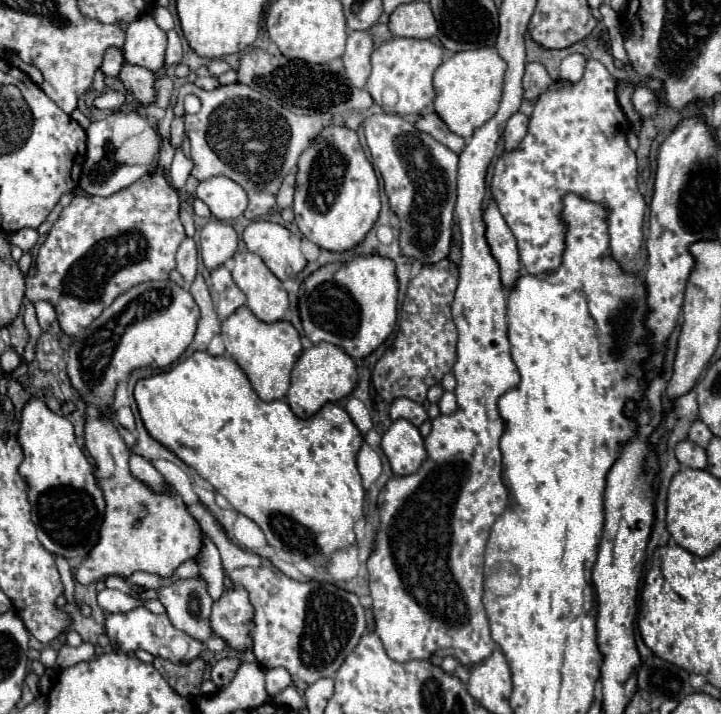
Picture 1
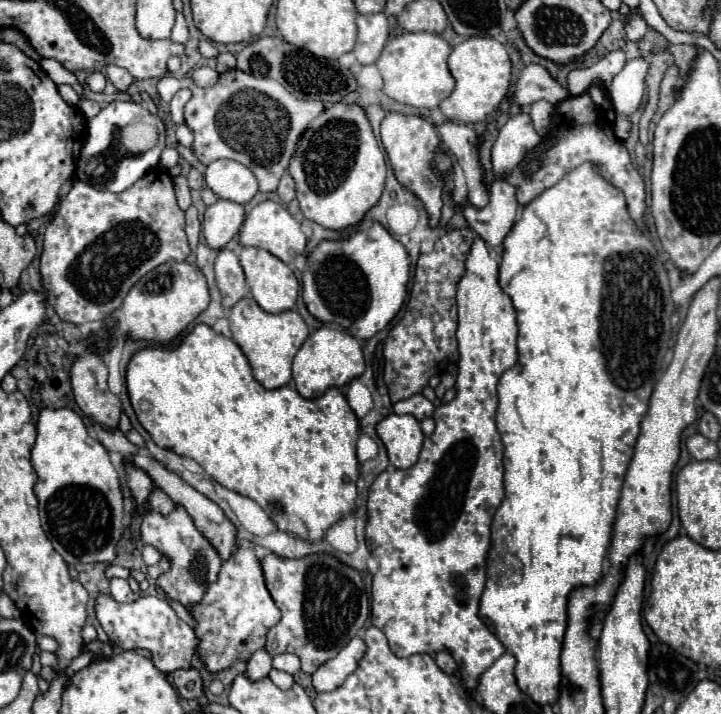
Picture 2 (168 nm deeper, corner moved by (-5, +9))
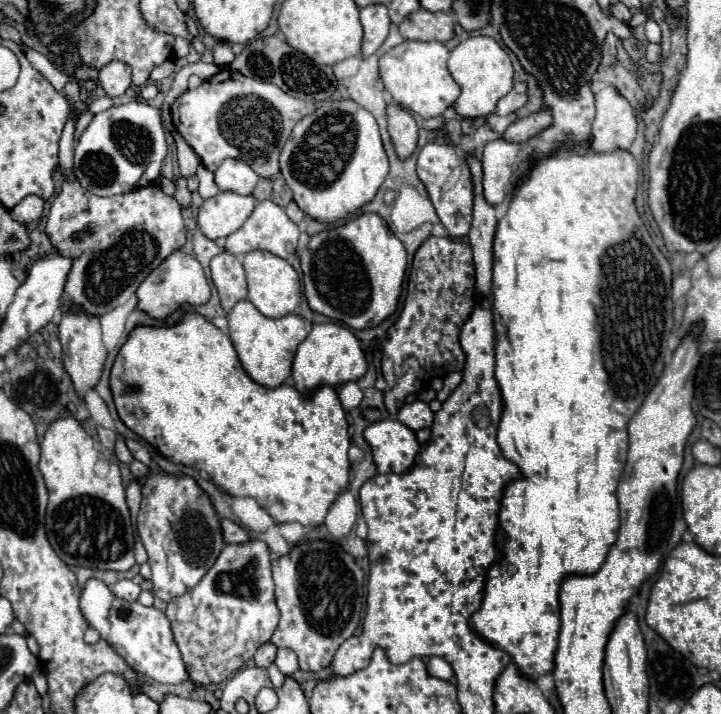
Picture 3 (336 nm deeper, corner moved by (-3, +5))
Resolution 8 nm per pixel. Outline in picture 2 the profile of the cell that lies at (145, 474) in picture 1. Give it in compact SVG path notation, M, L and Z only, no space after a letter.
M138 452L138 454L134 456L134 464L136 464L138 468L142 468L144 472L148 472L148 476L150 476L176 504L182 504L182 506L186 508L186 512L194 518L194 524L198 526L198 530L212 542L212 546L218 550L218 554L220 554L222 560L226 560L226 558L232 554L232 548L236 546L236 526L226 518L226 514L222 512L222 508L220 508L218 504L214 504L212 500L208 500L206 496L202 496L200 492L196 492L192 486L184 484L174 472L166 470L158 460L154 460L152 456L148 456L148 454L144 454L144 452Z

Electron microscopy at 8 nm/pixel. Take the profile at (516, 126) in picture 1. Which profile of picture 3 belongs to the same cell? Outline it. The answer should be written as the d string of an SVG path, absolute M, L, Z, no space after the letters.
M504 138L492 140L484 146L484 196L486 200L496 206L500 204L510 188L512 188L512 174L522 152L522 144L508 142Z

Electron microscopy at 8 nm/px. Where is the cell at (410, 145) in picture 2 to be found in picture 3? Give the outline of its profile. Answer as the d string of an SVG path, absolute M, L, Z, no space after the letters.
M396 104L388 106L388 134L400 160L406 160L414 154L418 146L418 126L410 112L404 112Z

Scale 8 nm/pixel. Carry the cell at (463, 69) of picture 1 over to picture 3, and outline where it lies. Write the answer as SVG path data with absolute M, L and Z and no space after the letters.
M470 36L460 42L448 60L448 70L456 84L460 86L460 96L454 102L454 110L462 118L486 118L496 110L496 104L502 96L506 96L514 84L514 70L510 56L502 50L502 46L488 36Z

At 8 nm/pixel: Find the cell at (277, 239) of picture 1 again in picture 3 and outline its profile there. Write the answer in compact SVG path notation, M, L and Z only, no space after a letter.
M262 200L254 212L250 214L250 218L234 232L226 238L226 250L234 256L238 254L246 254L246 252L252 252L252 250L266 250L274 256L280 256L280 258L290 258L294 252L296 252L296 244L298 244L298 236L300 236L300 230L298 226L286 216L286 212L274 204L272 200Z

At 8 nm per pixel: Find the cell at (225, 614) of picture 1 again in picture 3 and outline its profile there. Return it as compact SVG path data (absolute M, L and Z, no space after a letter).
M248 540L242 544L226 544L218 560L214 562L214 566L208 570L208 574L190 592L168 602L166 616L172 624L174 640L182 652L190 680L198 686L220 684L228 680L234 672L238 672L252 660L254 652L264 642L270 640L280 620L280 612L274 600L274 582L272 582L272 572L270 572L268 546L260 540Z

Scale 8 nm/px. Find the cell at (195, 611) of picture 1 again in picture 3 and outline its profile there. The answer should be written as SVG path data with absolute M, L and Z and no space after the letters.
M152 474L146 478L142 484L138 532L148 550L148 562L152 566L152 592L164 602L192 590L192 586L206 576L224 548L220 518L216 516L208 496L190 476Z

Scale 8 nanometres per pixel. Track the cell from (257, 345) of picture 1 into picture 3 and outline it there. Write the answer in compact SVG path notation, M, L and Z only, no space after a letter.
M240 300L228 312L228 334L248 376L266 388L284 384L284 380L290 376L296 348L308 336L306 324L300 316L288 314L282 318L268 318L258 312L250 300Z

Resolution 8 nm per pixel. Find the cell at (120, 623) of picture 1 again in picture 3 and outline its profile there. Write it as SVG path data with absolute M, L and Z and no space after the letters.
M88 580L80 596L80 608L84 618L100 636L126 660L126 664L160 684L180 684L188 680L182 654L174 642L174 634L166 614L154 606L142 606L140 602L118 600L102 580Z

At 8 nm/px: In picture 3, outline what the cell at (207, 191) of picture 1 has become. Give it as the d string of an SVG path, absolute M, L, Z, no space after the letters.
M228 158L214 172L214 182L224 192L236 192L240 196L248 196L258 184L258 174L244 160Z

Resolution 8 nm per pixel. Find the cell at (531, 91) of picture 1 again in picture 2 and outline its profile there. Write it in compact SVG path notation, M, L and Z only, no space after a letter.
M530 64L530 66L524 66L524 70L520 72L518 82L512 86L510 102L516 102L520 106L534 104L538 100L548 100L552 104L560 104L568 96L570 96L568 90L562 88L548 74L546 68L542 68L538 64Z

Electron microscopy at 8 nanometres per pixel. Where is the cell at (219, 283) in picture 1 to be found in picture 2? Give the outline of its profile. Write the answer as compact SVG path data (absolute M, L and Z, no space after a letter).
M234 250L218 252L214 272L216 272L216 284L222 292L222 306L226 310L250 294L246 278L244 278L244 270L242 270L240 260Z

